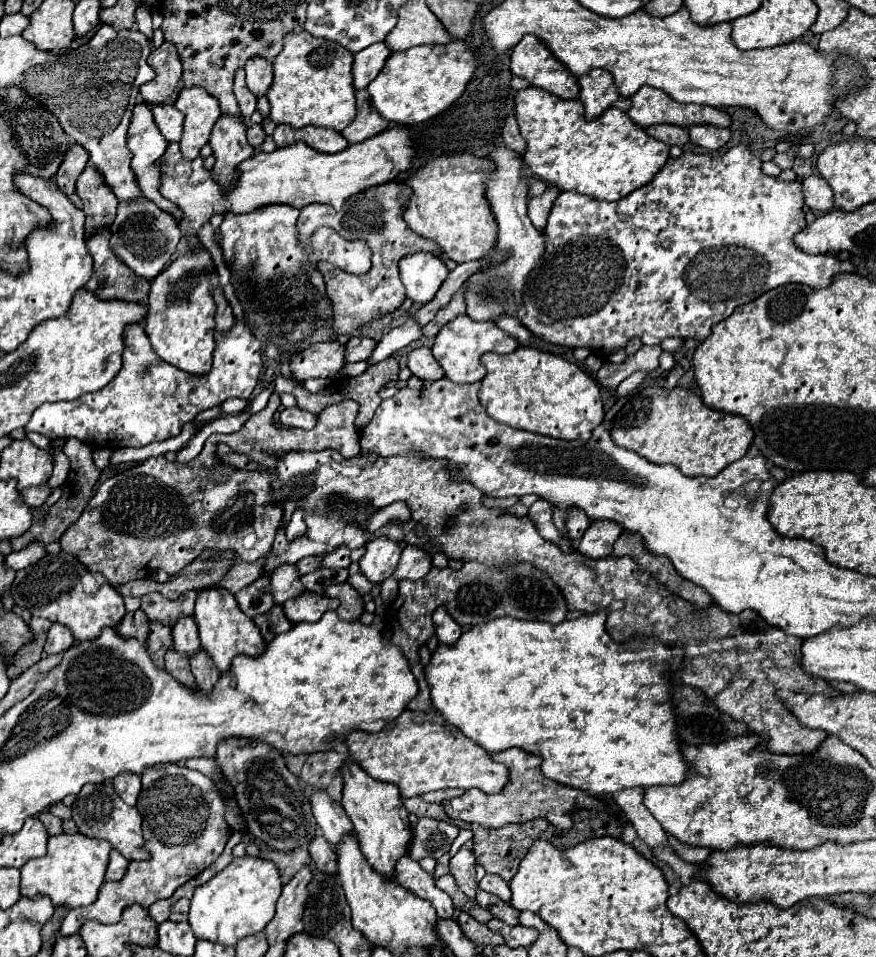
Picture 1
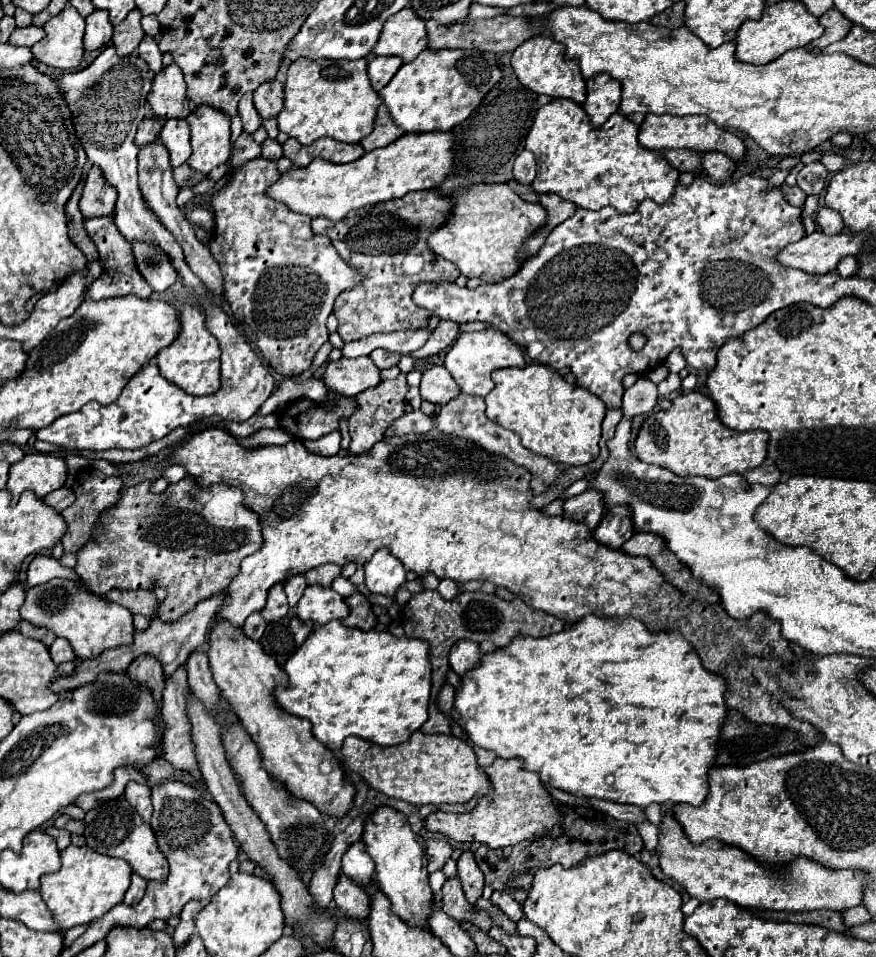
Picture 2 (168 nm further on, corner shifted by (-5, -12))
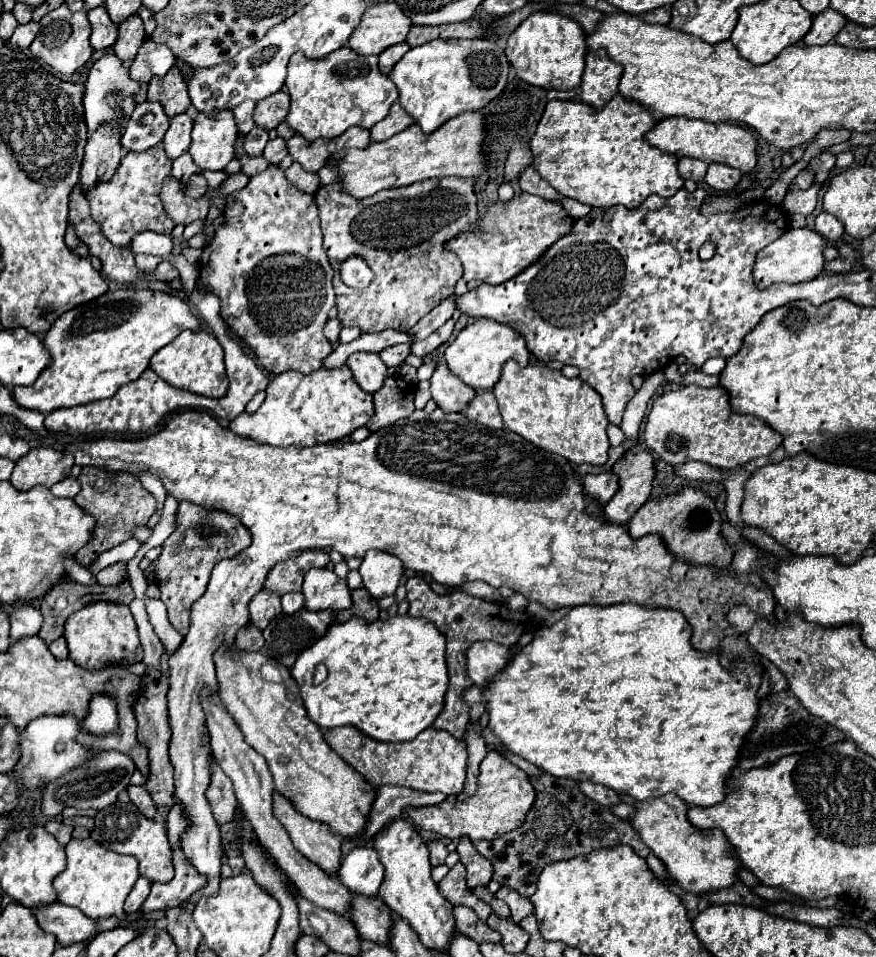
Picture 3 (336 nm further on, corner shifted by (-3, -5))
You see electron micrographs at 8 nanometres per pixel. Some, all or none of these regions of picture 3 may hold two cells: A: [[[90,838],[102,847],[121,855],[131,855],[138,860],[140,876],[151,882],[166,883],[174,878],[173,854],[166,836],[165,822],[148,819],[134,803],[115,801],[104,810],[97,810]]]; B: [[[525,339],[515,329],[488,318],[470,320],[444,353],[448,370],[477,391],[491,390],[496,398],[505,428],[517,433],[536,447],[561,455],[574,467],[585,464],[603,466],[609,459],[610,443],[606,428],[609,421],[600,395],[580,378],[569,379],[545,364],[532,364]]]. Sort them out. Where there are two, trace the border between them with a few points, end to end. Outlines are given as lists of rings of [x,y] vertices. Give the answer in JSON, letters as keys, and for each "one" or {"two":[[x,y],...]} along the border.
{"A":"one","B":{"two":[[528,365],[522,366],[513,358],[509,358],[501,367],[499,377],[491,390]]}}

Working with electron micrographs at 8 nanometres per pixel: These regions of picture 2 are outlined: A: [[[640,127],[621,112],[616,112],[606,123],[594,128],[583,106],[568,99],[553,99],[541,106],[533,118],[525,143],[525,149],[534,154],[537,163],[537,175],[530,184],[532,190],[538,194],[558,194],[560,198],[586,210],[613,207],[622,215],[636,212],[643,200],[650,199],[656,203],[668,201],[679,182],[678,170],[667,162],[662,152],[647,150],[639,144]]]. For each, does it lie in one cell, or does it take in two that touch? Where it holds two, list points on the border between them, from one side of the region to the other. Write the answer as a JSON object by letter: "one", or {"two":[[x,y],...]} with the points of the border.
{"A":"one"}

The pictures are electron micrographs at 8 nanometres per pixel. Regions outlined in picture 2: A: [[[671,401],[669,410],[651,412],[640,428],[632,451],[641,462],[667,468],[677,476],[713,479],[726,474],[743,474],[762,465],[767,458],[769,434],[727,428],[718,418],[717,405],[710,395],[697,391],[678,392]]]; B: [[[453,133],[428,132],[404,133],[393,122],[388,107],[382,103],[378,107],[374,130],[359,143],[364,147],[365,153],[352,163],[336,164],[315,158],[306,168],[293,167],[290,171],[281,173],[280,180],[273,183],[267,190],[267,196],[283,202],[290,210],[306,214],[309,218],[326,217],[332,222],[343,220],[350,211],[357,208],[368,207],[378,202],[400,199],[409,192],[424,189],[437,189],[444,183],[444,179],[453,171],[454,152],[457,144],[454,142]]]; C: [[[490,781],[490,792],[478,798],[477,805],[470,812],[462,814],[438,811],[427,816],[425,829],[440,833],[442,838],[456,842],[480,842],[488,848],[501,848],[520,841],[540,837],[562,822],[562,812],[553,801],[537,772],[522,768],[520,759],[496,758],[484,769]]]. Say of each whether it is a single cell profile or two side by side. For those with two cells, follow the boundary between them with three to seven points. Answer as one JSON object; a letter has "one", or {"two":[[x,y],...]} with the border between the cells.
{"A":"one","B":{"two":[[404,133],[386,145],[365,152]]},"C":"one"}

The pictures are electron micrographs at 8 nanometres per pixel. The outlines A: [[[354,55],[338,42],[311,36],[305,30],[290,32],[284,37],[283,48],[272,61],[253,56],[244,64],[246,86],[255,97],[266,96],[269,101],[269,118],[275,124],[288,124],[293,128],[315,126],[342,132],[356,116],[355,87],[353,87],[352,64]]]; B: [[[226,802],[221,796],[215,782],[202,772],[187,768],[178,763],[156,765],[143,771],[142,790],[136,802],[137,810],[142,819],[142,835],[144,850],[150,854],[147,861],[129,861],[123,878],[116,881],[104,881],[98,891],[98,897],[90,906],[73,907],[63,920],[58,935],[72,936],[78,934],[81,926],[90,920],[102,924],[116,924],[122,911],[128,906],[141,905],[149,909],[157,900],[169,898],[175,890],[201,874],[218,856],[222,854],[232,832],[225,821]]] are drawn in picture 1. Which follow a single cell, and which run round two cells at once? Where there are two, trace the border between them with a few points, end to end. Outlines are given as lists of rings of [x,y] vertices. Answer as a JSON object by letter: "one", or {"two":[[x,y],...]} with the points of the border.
{"A":{"two":[[272,61],[272,80],[265,94]]},"B":"one"}

